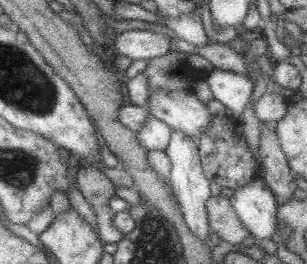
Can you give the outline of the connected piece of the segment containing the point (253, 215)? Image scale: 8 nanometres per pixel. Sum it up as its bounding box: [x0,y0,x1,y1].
[229,176,279,242]

